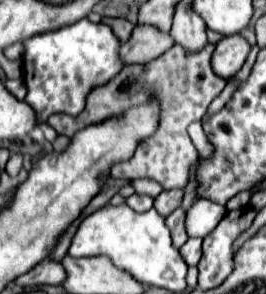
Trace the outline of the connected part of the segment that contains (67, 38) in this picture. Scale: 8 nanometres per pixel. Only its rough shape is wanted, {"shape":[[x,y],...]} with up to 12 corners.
{"shape":[[87,18],[25,40],[25,102],[77,116],[121,72]]}

